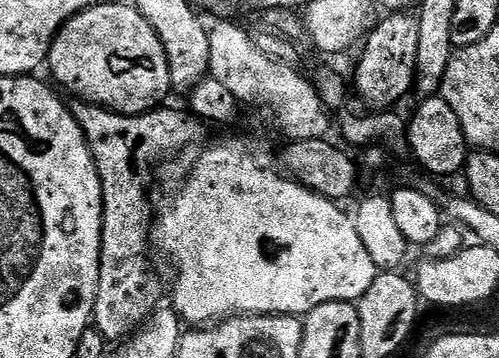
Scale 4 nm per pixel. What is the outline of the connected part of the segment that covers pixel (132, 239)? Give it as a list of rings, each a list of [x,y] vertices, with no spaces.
[[[83,101],[77,102],[74,114],[78,125],[84,132],[88,148],[92,154],[94,165],[98,169],[98,177],[102,181],[102,197],[104,198],[104,216],[102,217],[102,245],[100,246],[100,276],[98,277],[98,293],[96,304],[92,310],[94,327],[100,330],[104,339],[124,341],[129,338],[161,306],[160,283],[156,275],[148,271],[148,259],[144,254],[150,251],[150,236],[154,207],[148,203],[148,182],[152,179],[152,167],[159,165],[163,159],[192,147],[200,139],[201,120],[184,111],[164,111],[153,109],[142,115],[120,115],[117,111],[108,111],[105,107],[97,107]]]

